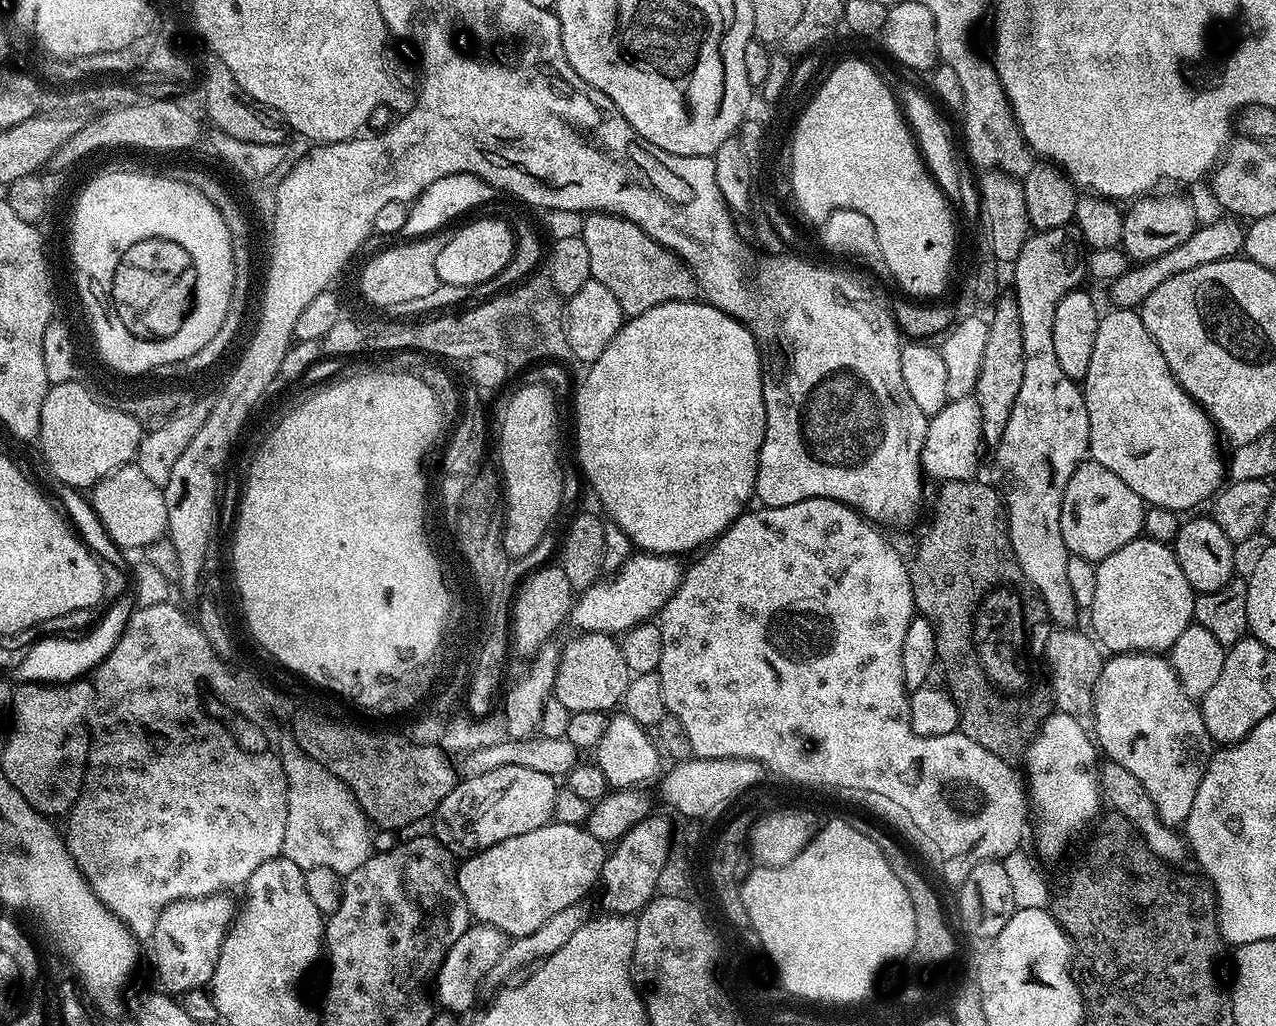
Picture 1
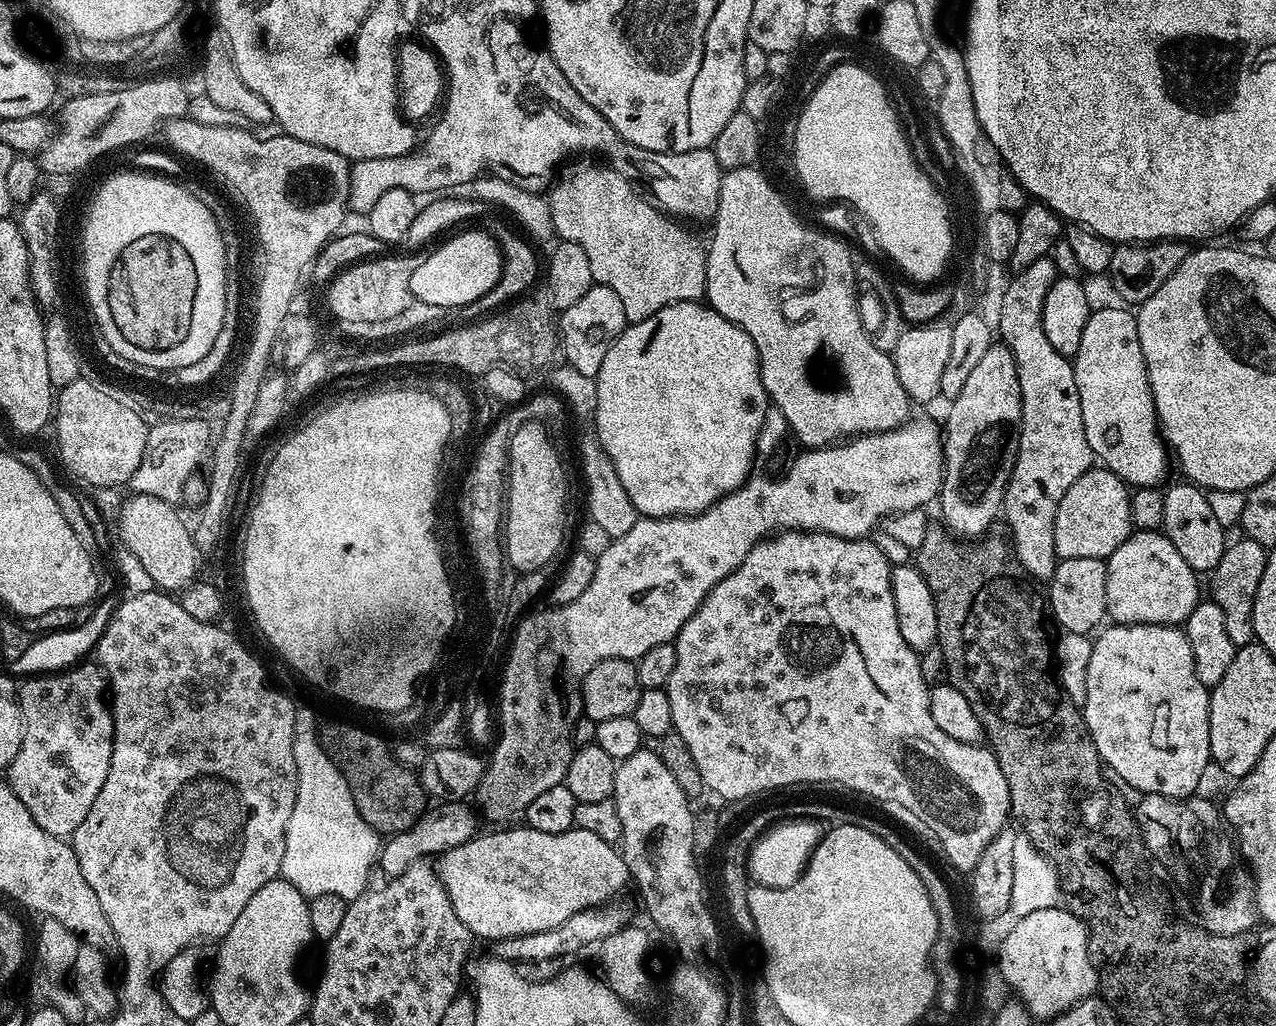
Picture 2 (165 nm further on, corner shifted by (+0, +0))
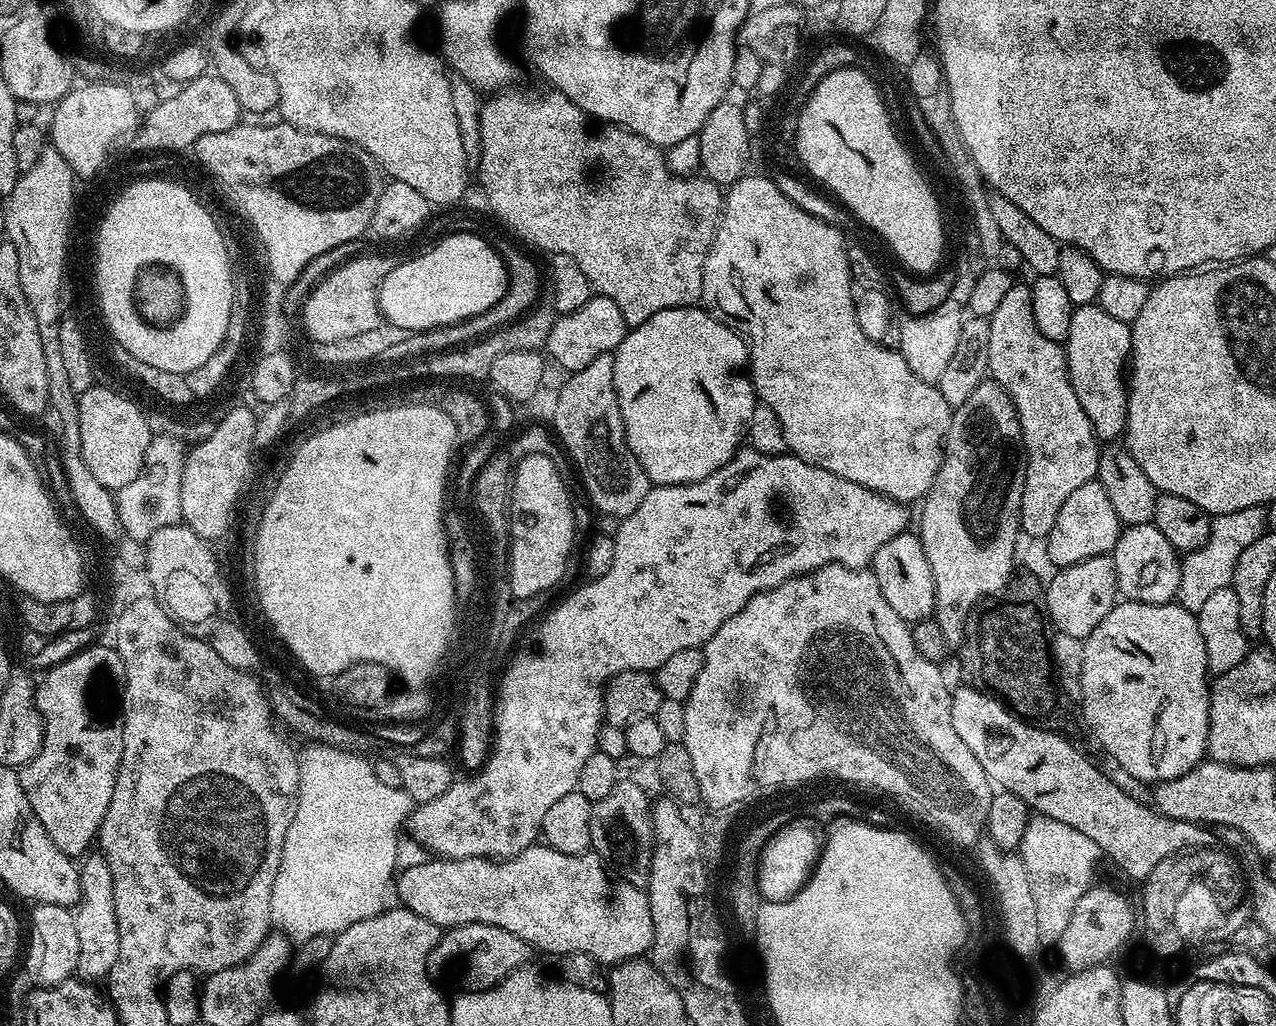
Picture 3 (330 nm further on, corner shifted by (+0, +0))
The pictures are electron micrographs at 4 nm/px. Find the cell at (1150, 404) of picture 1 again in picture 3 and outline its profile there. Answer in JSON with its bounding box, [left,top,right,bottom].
[1066,303,1132,442]

